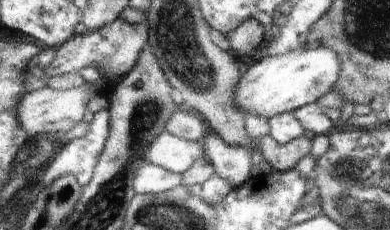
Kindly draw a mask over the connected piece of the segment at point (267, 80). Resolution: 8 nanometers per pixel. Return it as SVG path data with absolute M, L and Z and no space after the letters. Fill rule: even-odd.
M321 45L315 49L289 51L283 55L271 55L261 61L249 62L248 69L242 73L239 83L237 83L233 103L244 114L251 113L257 117L267 117L267 119L275 117L276 114L293 113L305 105L316 103L319 98L332 90L339 77L340 61L341 59L338 60L337 55L331 49Z

